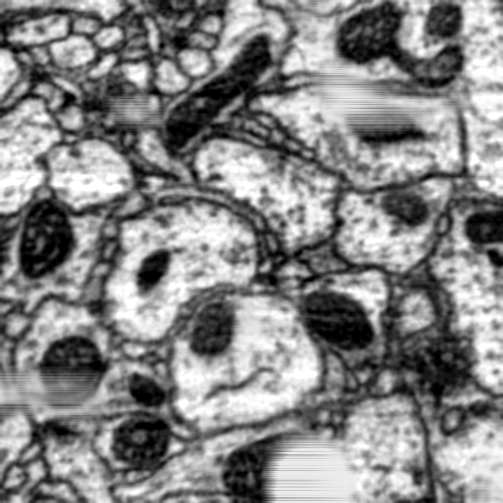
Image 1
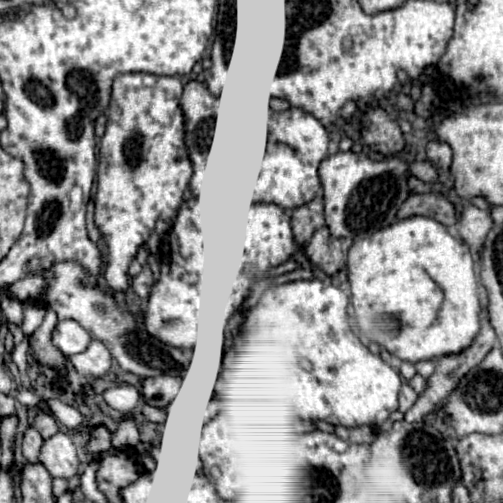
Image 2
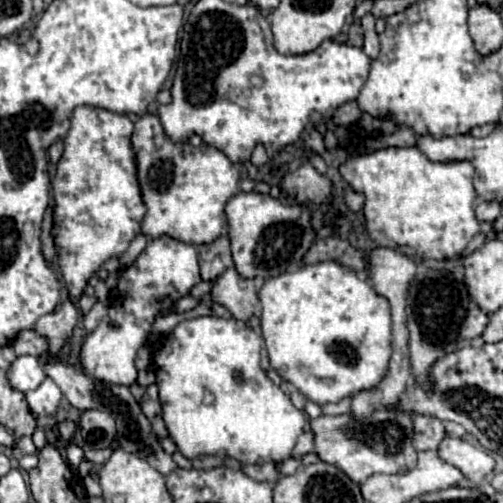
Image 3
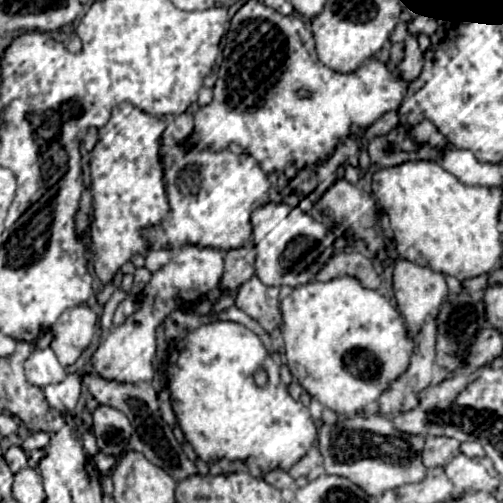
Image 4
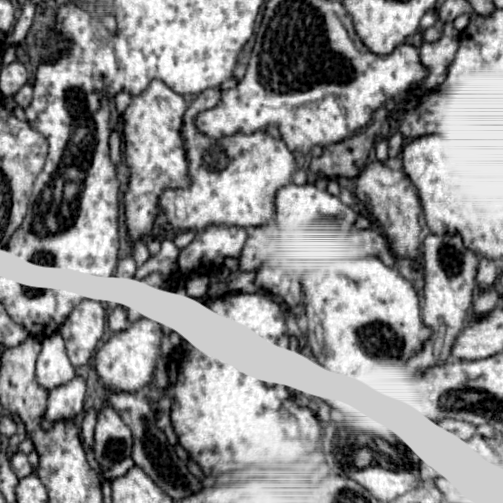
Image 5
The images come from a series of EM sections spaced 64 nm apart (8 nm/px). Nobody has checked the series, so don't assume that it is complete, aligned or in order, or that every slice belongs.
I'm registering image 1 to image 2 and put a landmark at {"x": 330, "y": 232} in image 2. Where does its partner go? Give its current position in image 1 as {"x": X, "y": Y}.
{"x": 304, "y": 275}

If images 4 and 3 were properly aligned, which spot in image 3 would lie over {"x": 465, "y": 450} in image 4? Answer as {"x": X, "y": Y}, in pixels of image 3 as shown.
{"x": 449, "y": 432}

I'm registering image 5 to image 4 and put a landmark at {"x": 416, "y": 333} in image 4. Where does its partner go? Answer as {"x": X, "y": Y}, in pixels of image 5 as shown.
{"x": 440, "y": 314}

